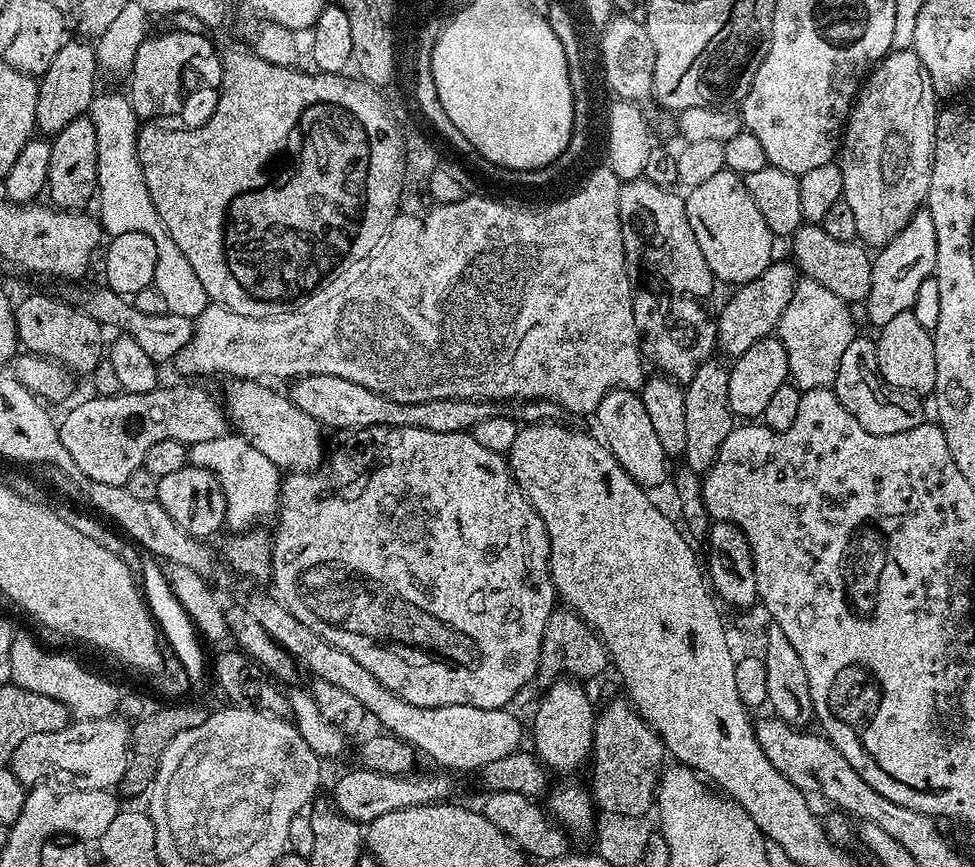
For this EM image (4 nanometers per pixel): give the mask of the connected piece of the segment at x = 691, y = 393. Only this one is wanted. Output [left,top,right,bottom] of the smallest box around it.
[683,362,734,474]

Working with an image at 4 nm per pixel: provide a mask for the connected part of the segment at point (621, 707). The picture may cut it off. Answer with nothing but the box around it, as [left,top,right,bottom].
[592,698,666,818]

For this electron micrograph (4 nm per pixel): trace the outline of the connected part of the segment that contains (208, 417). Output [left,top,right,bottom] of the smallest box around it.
[59,384,230,486]

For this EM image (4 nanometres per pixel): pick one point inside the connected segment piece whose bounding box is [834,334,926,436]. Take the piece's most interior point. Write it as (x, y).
(881, 409)

